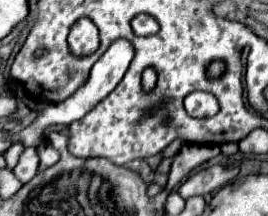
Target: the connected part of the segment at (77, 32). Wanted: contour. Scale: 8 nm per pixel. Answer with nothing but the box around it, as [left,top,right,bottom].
[68,17,98,57]

